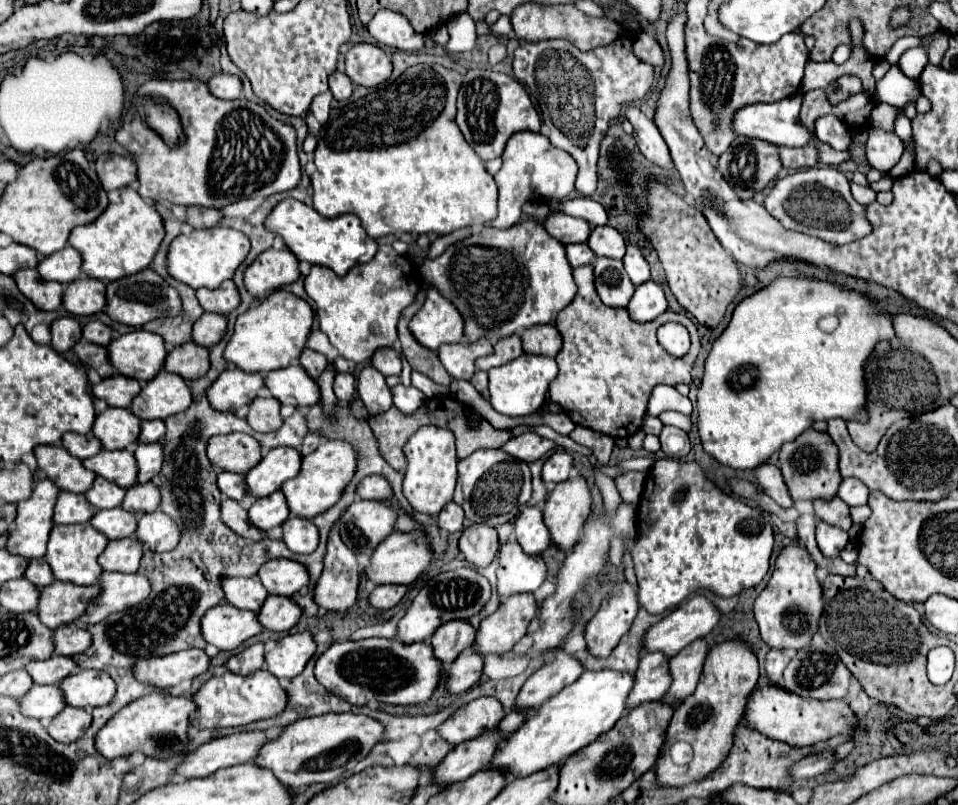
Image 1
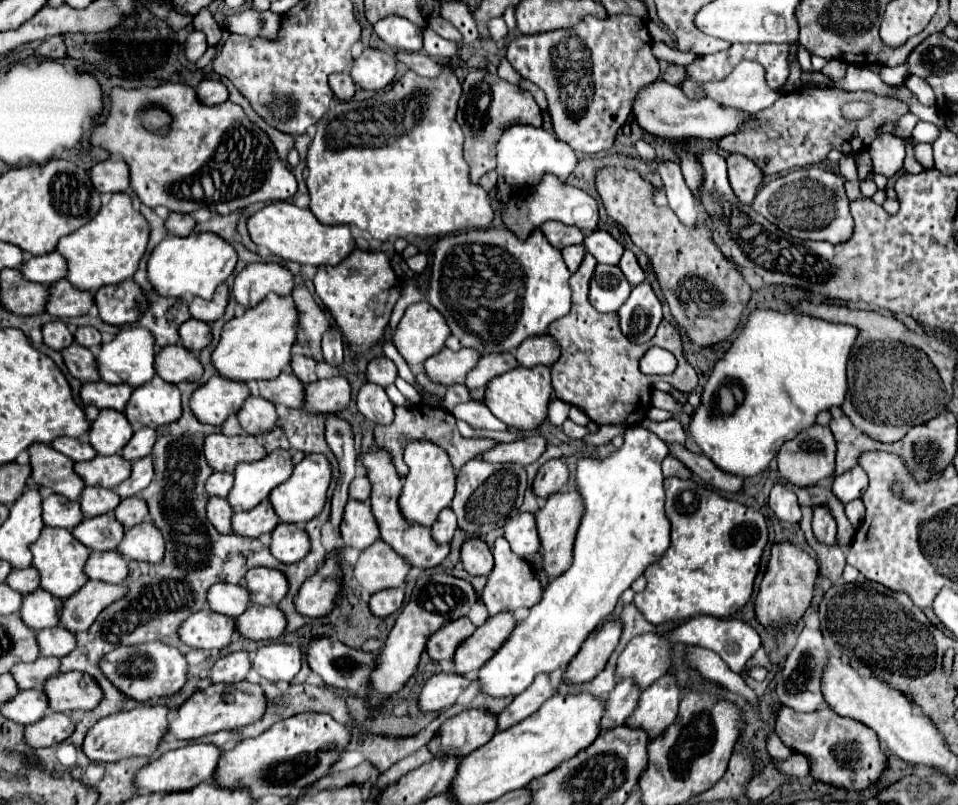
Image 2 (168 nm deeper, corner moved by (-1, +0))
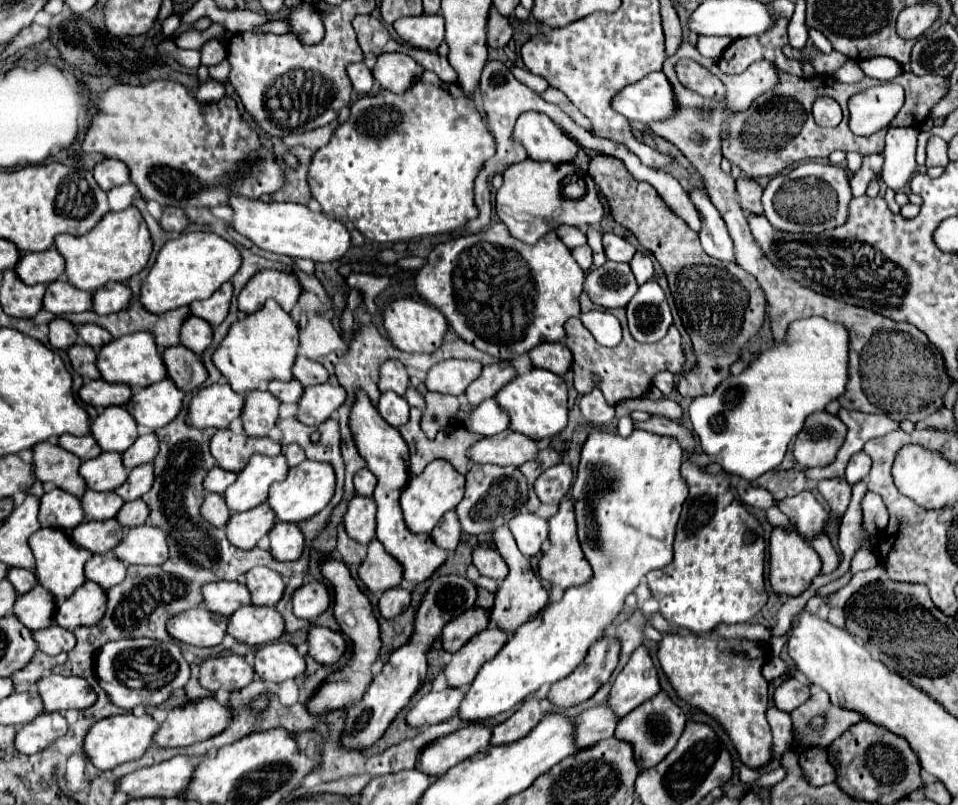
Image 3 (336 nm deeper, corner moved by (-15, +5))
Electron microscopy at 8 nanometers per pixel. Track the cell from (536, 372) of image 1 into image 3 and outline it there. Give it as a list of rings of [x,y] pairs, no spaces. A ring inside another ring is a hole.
[[[532,367],[526,375],[516,375],[504,389],[496,393],[496,401],[510,415],[510,429],[518,431],[530,439],[548,439],[558,435],[568,423],[568,407],[566,407],[568,389],[560,375]]]

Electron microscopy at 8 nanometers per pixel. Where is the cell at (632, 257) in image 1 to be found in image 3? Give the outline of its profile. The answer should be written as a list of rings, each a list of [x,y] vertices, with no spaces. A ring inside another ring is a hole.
[[[636,251],[636,255],[634,255],[632,261],[630,261],[630,267],[632,267],[632,273],[634,273],[638,285],[650,281],[652,275],[654,275],[652,259],[650,259],[648,253],[644,253],[644,251]]]

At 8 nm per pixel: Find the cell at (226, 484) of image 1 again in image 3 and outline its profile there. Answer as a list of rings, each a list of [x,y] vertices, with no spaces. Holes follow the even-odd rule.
[[[212,467],[204,479],[204,487],[206,491],[212,491],[212,493],[224,493],[224,489],[228,489],[234,481],[236,481],[236,473],[232,471],[226,471],[226,469],[220,469],[220,467]]]

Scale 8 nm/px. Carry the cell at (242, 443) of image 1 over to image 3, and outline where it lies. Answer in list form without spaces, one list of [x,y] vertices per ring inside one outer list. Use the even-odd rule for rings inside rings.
[[[218,429],[210,441],[212,457],[222,469],[234,473],[244,469],[244,465],[254,453],[278,455],[280,451],[280,443],[274,443],[270,437],[248,437],[244,433],[236,435],[230,429]]]

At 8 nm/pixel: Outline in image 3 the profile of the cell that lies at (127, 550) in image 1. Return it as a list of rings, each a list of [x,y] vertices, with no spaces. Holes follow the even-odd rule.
[[[114,551],[102,553],[102,555],[92,555],[92,559],[84,565],[86,579],[96,581],[100,587],[110,589],[112,585],[118,585],[126,577],[126,563],[116,559]]]

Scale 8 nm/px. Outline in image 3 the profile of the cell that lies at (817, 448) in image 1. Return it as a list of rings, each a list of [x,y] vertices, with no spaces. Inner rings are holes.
[[[826,411],[812,413],[794,443],[796,463],[804,469],[830,465],[836,459],[846,433],[846,425],[836,415]]]

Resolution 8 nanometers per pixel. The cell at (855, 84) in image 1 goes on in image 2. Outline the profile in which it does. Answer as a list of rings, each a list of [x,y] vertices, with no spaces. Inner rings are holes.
[[[830,60],[820,72],[822,72],[824,76],[828,76],[830,80],[838,80],[838,78],[844,78],[846,68],[848,68],[848,64],[844,64],[842,60]]]

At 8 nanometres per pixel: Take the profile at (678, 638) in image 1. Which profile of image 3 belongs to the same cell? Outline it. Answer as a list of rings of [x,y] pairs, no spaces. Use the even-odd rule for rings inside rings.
[[[640,645],[626,667],[618,673],[612,691],[610,691],[610,705],[618,717],[628,715],[632,709],[642,705],[646,699],[652,699],[660,691],[660,677],[650,657],[646,645]]]

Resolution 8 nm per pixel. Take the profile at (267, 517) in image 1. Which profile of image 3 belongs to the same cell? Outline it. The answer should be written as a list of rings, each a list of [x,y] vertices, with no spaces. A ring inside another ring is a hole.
[[[268,503],[258,505],[256,509],[234,513],[226,525],[226,535],[232,545],[240,549],[252,549],[256,543],[268,535],[268,529],[276,523],[276,515],[268,509]]]

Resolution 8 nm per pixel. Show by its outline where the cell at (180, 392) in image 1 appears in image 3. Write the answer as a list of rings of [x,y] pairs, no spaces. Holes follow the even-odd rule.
[[[166,377],[160,383],[136,389],[126,409],[136,419],[138,435],[144,435],[176,419],[182,411],[182,401],[184,391],[176,389],[176,383]]]

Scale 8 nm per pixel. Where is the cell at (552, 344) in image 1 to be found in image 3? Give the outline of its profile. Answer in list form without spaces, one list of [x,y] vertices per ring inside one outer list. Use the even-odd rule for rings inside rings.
[[[544,343],[532,349],[532,365],[548,369],[552,373],[564,375],[572,365],[572,351],[564,343]]]

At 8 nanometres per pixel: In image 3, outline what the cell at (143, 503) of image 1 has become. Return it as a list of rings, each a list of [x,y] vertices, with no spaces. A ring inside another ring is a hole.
[[[136,499],[136,501],[128,501],[122,505],[120,513],[116,515],[118,523],[122,527],[138,527],[138,525],[144,525],[148,521],[148,505],[144,505],[142,499]]]

